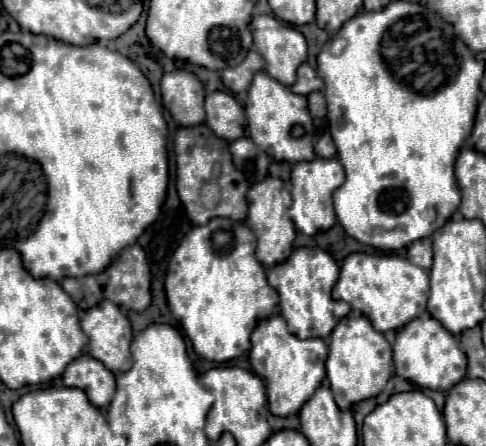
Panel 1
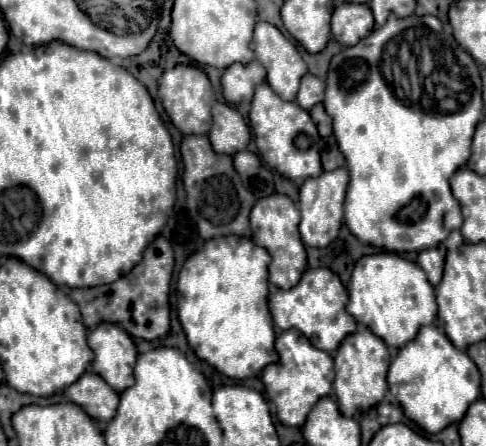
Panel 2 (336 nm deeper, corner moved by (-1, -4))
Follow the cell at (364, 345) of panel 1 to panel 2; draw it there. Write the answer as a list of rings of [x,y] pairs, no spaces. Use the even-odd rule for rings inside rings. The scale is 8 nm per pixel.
[[[361,328],[349,334],[335,352],[335,380],[332,391],[339,402],[343,416],[355,416],[357,412],[367,412],[371,406],[379,404],[387,390],[387,368],[389,350],[369,328]]]

